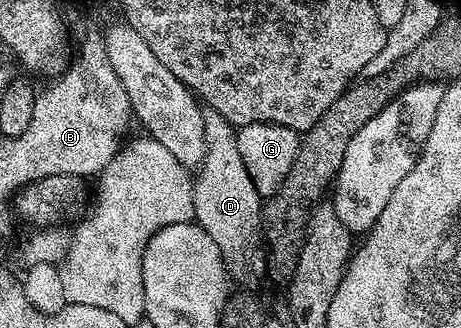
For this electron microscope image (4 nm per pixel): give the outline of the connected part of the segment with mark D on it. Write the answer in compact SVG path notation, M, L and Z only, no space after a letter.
M208 113L204 116L204 140L206 149L204 159L194 175L192 192L194 193L194 219L218 245L218 253L224 258L224 268L229 276L240 283L256 283L266 275L266 248L262 242L262 196L250 181L246 165L242 165L242 153L238 153L236 131L220 115Z

